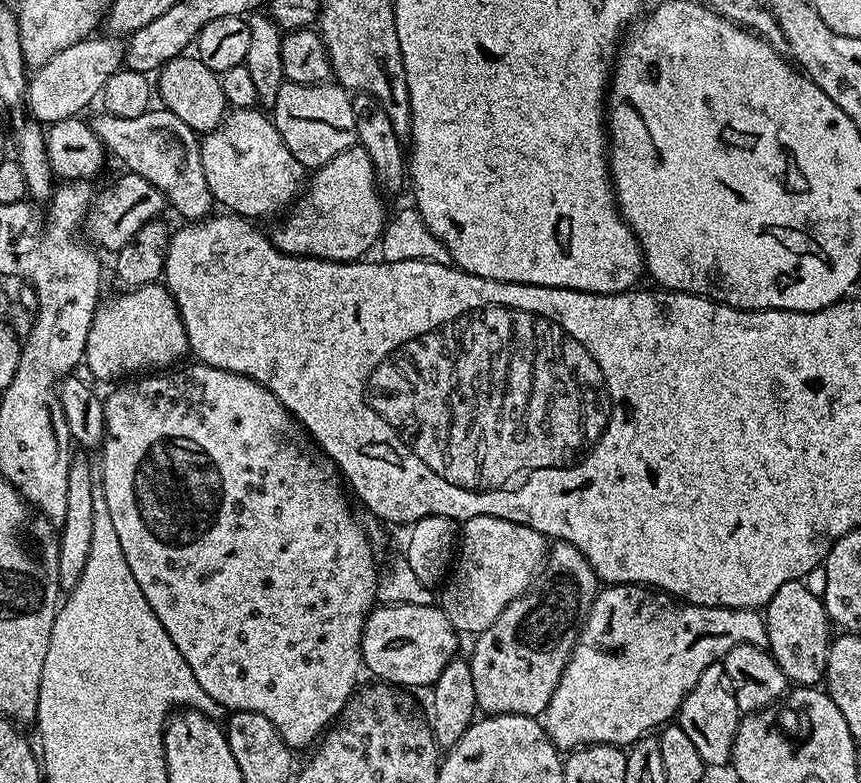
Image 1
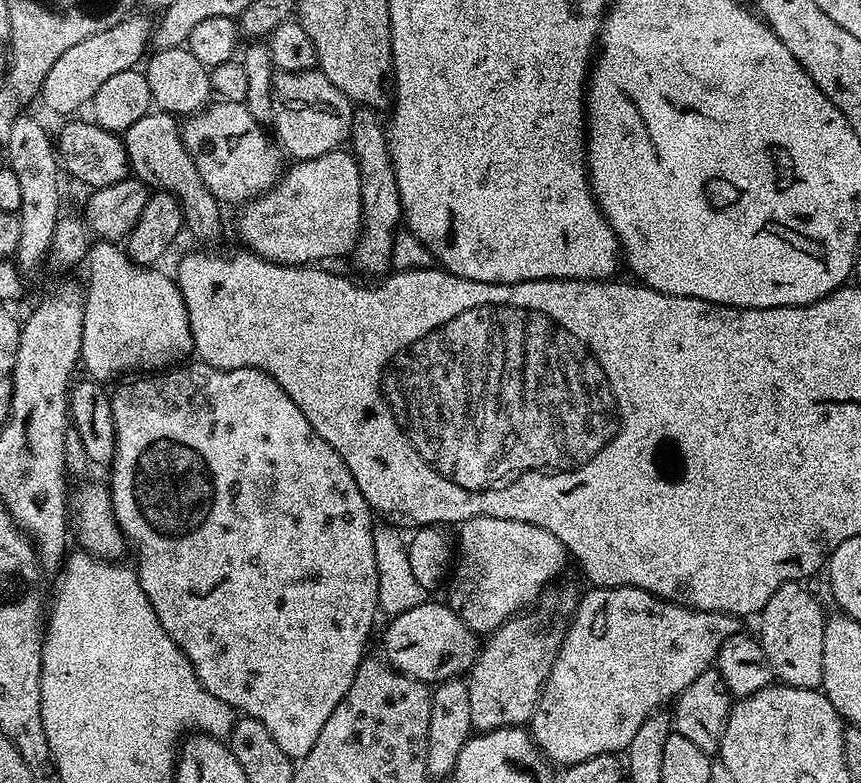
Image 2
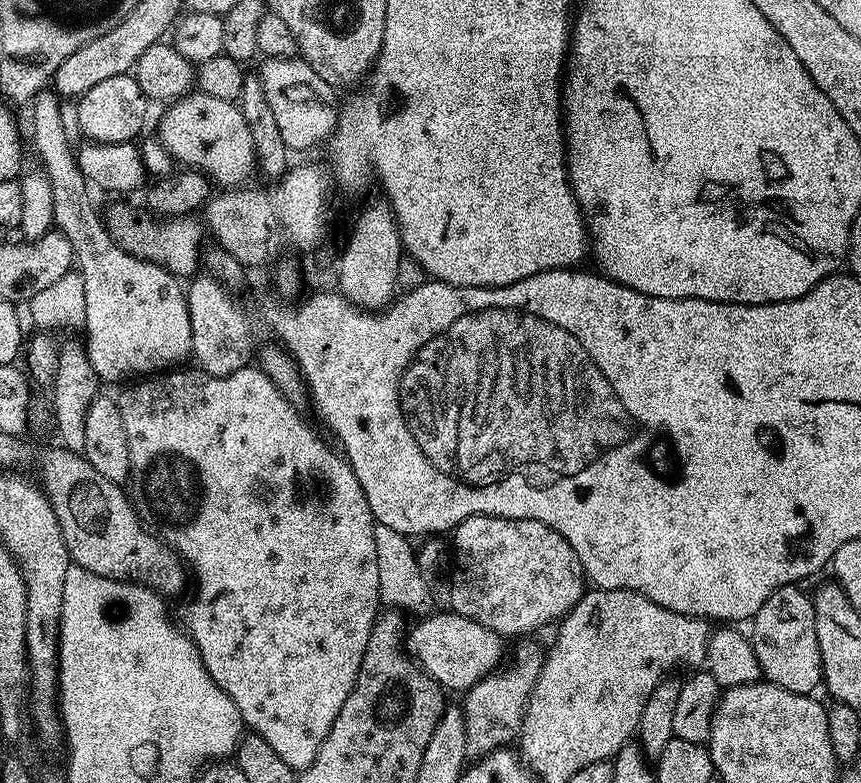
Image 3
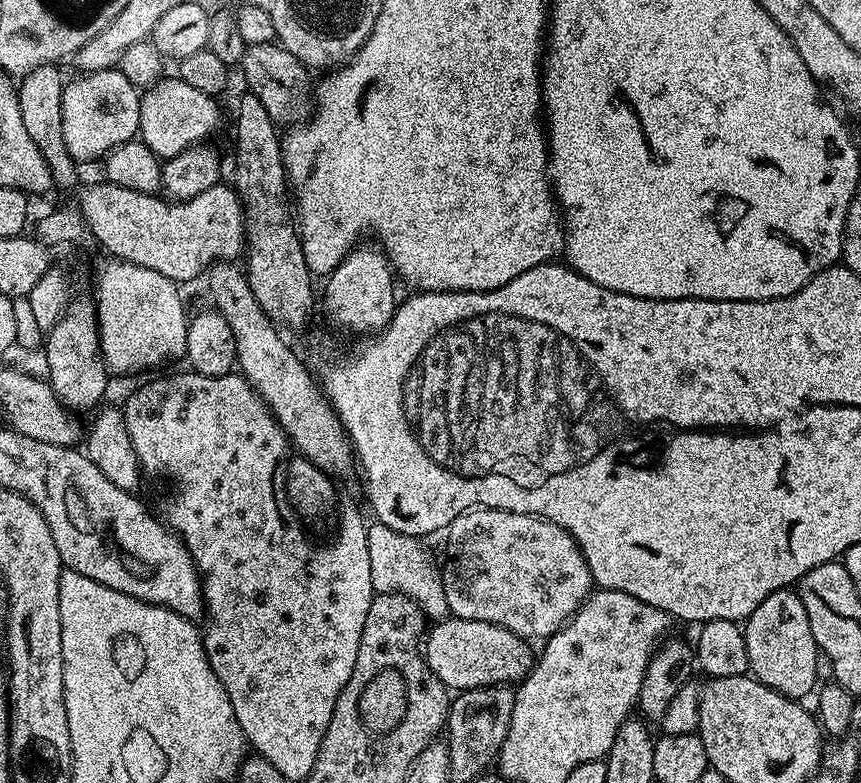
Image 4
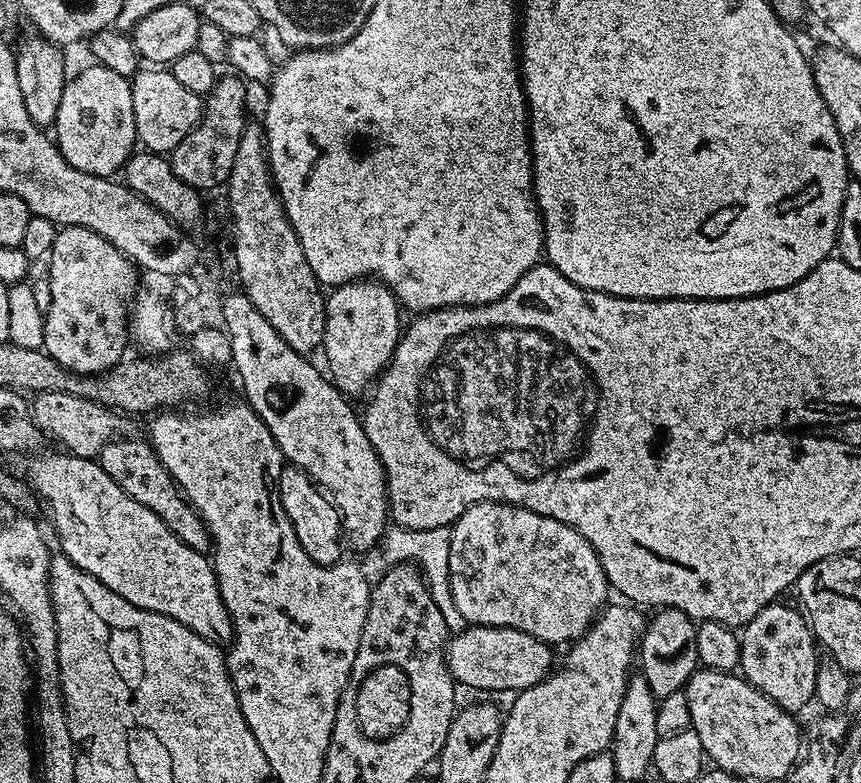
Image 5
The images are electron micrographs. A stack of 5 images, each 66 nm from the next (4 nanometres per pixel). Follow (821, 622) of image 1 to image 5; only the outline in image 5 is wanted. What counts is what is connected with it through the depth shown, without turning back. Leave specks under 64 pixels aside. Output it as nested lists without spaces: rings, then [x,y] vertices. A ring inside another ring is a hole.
[[[784,602],[767,604],[749,624],[745,624],[740,636],[740,666],[739,671],[745,680],[752,683],[766,698],[770,698],[779,708],[787,712],[800,714],[809,703],[813,703],[816,694],[816,661],[818,659],[818,644],[814,639],[807,619],[795,607],[791,608]]]

